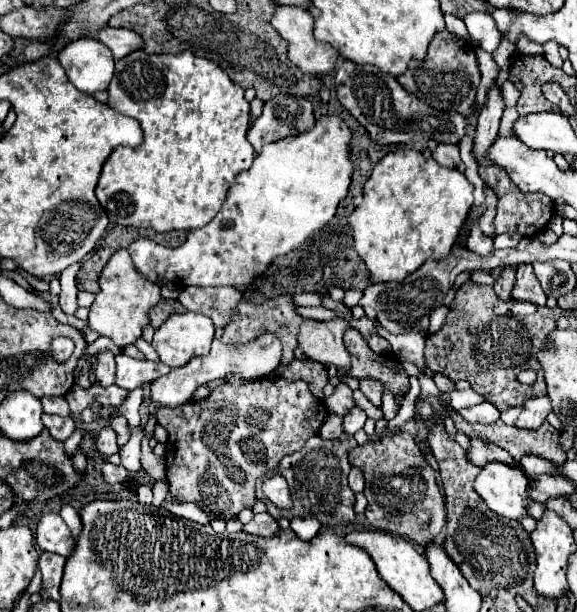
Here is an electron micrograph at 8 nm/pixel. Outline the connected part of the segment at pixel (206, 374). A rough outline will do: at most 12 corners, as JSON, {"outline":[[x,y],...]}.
{"outline":[[271,332],[245,344],[213,340],[151,384],[161,406],[181,406],[201,384],[263,378],[281,362]]}

